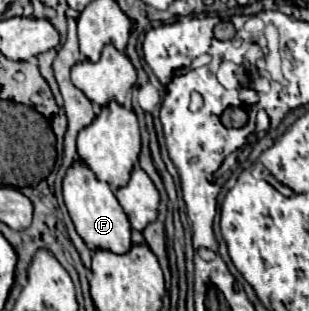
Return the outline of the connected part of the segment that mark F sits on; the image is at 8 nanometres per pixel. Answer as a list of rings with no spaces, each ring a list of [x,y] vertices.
[[[76,159],[76,163],[66,171],[66,177],[62,181],[62,193],[68,213],[74,221],[74,227],[90,249],[98,247],[98,249],[110,249],[114,253],[126,253],[130,249],[132,243],[130,221],[124,209],[120,207],[114,189],[106,181],[98,181],[84,161]]]

